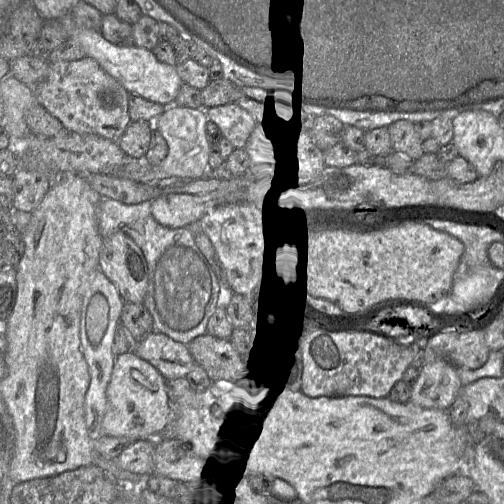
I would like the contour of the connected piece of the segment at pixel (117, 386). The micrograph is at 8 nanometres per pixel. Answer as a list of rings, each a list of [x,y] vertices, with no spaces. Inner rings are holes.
[[[132,350],[116,356],[107,387],[107,409],[103,418],[103,434],[130,437],[137,440],[155,440],[174,419],[166,379],[149,362]]]

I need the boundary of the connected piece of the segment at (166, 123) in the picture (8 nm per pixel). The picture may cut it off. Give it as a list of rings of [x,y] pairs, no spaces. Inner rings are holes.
[[[176,103],[166,106],[165,111],[153,123],[168,145],[168,154],[158,165],[167,177],[199,179],[209,175],[209,148],[206,124],[208,117],[205,109],[188,108]]]

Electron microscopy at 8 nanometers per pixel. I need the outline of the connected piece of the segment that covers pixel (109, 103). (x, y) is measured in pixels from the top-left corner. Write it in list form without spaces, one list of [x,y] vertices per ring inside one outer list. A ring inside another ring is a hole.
[[[90,57],[75,61],[59,61],[50,63],[47,78],[33,88],[36,103],[42,105],[56,117],[68,131],[79,134],[93,134],[106,139],[118,141],[131,122],[128,112],[128,96],[130,93],[101,66]]]

